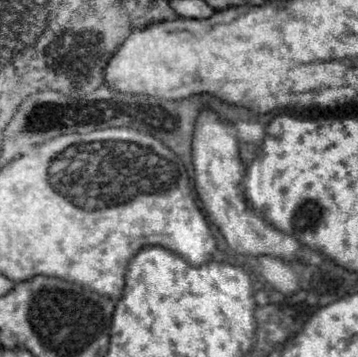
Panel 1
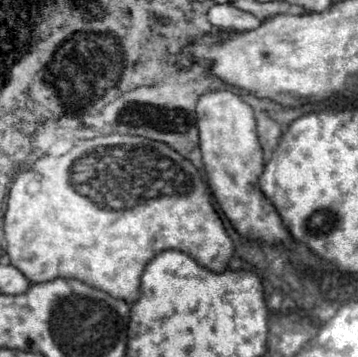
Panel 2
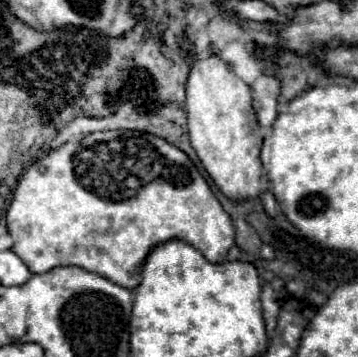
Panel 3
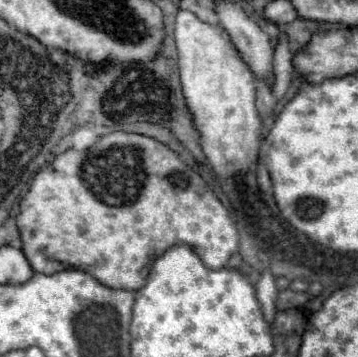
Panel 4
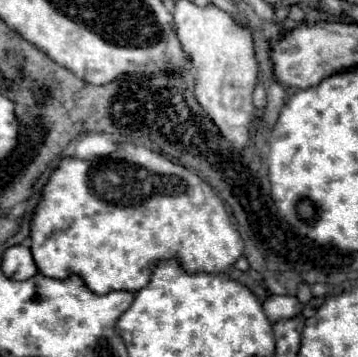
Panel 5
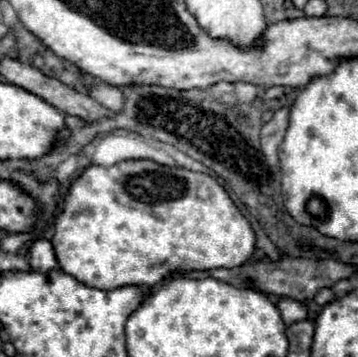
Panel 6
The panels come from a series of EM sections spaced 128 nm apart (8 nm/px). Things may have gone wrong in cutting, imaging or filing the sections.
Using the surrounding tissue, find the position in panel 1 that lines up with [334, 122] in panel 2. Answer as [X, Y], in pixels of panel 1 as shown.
[318, 117]

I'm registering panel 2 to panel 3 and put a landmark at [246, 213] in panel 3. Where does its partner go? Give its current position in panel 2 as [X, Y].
[249, 230]

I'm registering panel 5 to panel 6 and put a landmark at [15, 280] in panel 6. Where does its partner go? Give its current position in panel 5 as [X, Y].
[2, 283]

